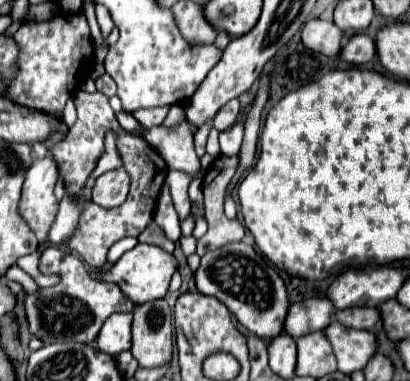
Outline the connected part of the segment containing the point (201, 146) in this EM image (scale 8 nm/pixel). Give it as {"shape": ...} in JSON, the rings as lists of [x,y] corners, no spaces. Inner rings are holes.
{"shape":[[[207,120],[199,130],[197,134],[193,136],[193,144],[195,144],[195,154],[201,158],[205,154],[205,142],[207,142],[207,134],[209,134],[209,128],[211,128],[211,120]]]}

